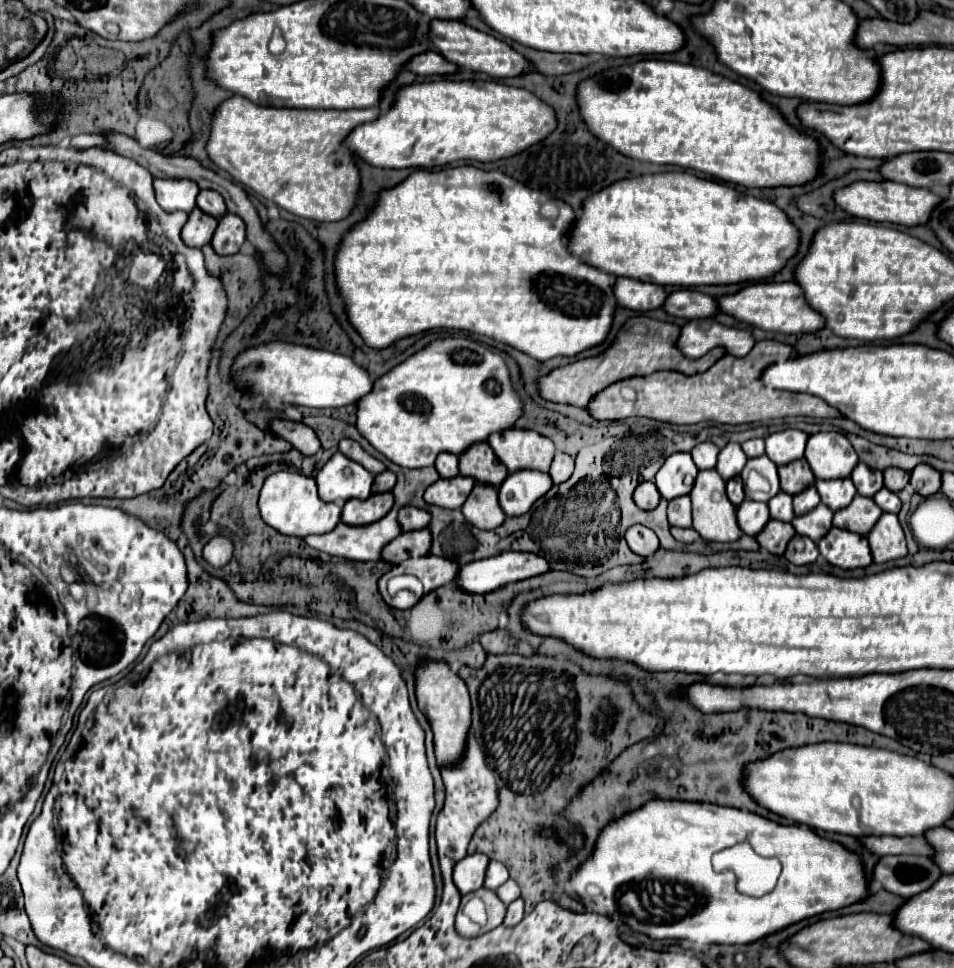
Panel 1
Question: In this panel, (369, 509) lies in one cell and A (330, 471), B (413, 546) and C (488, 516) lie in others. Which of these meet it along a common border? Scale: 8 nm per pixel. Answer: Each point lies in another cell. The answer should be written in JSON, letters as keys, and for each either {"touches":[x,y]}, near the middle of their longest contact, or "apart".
{"A":{"touches":[357,498]},"B":"apart","C":"apart"}

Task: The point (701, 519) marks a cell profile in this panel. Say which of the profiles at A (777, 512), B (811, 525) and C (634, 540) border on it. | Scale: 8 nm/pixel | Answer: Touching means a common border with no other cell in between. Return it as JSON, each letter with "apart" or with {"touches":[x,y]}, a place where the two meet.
{"A":"apart","B":"apart","C":"apart"}

